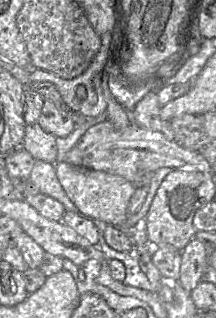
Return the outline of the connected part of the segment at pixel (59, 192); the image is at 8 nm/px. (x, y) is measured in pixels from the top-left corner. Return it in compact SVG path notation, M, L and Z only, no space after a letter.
M37 161L30 172L28 180L39 192L61 202L66 211L78 212L56 176L54 163Z

